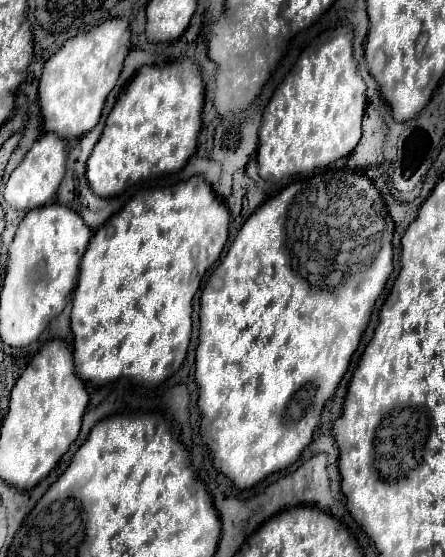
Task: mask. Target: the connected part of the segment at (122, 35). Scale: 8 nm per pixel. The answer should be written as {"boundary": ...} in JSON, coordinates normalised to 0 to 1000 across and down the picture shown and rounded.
{"boundary":[[[279,32],[238,36],[225,47],[148,72],[139,86],[99,115],[85,151],[85,183],[99,233],[144,251],[198,241],[225,219],[238,172],[270,136],[288,90],[292,54]]]}

